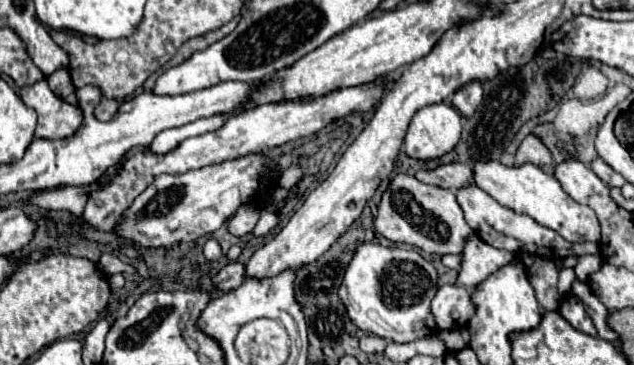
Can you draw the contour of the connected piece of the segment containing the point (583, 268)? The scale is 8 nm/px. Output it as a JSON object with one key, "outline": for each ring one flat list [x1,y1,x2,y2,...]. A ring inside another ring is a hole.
{"outline":[[586,255,580,257,580,281,588,281,592,273,596,273,602,267,602,257,600,255]]}

